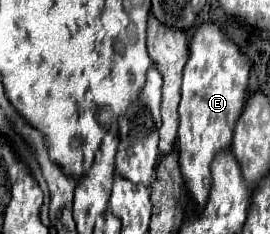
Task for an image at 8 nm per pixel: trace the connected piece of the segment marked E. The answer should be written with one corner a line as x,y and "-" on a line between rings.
203,24
189,46
189,62
183,72
181,102
179,102
179,166
189,188
189,194
201,212
209,198
211,186
211,162
219,150
231,146
233,128
243,112
247,98
249,80
249,60
239,48
223,34
217,24

